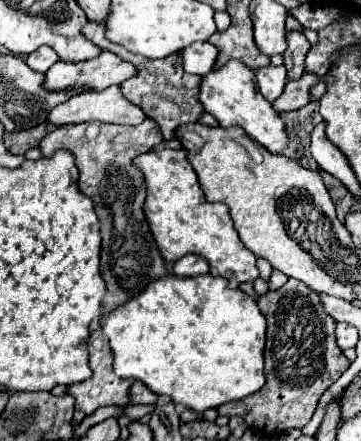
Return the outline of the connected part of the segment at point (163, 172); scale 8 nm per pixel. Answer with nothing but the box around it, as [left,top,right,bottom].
[136,149,259,283]

